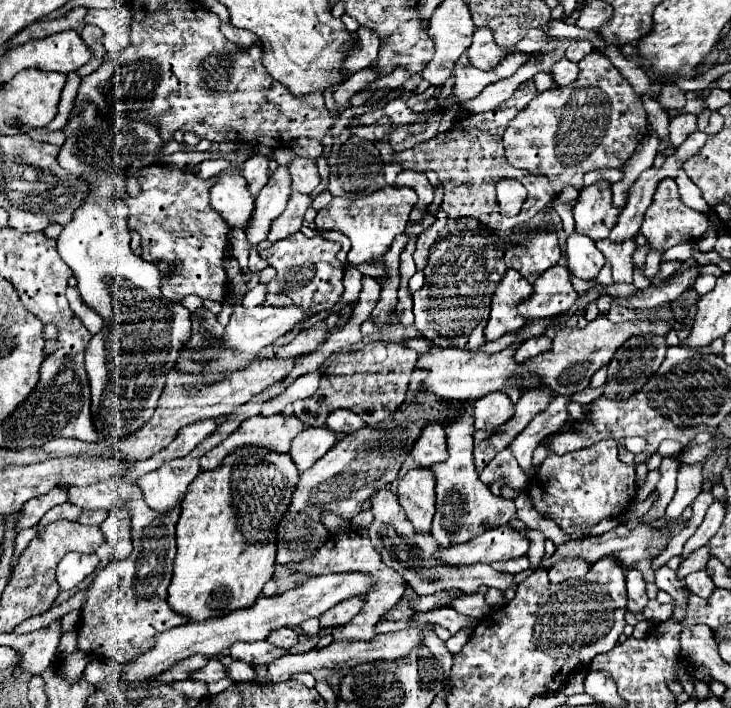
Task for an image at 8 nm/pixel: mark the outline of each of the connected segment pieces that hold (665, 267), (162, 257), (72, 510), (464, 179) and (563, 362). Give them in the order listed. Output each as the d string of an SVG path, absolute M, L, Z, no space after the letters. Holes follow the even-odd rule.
M673 260L673 262L661 262L661 272L659 272L659 276L657 278L653 278L651 282L653 284L657 284L657 282L661 282L661 280L665 280L667 276L671 276L673 272L677 272L677 268L681 266L681 262L679 260Z
M145 166L141 168L141 194L131 198L125 198L125 204L129 206L129 228L135 230L141 236L141 258L153 262L161 272L173 274L171 280L161 282L163 296L179 302L181 298L189 294L197 294L201 298L225 300L225 284L227 284L227 272L225 272L225 258L227 258L227 248L229 248L229 226L227 222L217 214L217 210L209 202L209 190L217 182L219 174L203 180L193 172L183 172L183 170L169 170L165 166Z
M65 502L65 504L59 504L59 506L53 506L39 522L39 532L43 530L43 526L47 526L49 522L55 522L59 518L67 518L67 520L77 520L81 516L81 508L73 506L71 502Z
M527 80L527 84L523 84L521 88L515 90L507 101L505 101L497 110L485 113L467 114L461 116L457 120L453 120L453 126L443 132L433 136L427 142L421 142L409 150L403 152L395 152L391 150L389 144L389 134L395 130L395 126L391 124L391 118L381 118L379 122L375 122L373 126L365 126L359 122L359 116L353 116L351 124L347 126L349 136L355 138L365 138L371 140L381 154L385 164L399 164L405 170L417 170L417 172L427 172L433 170L437 176L451 176L449 180L455 178L455 188L447 188L447 198L443 198L441 210L455 222L469 222L475 220L481 226L493 228L493 230L501 230L507 232L523 222L529 222L537 212L541 212L551 200L553 200L553 188L547 176L543 174L533 174L529 170L517 170L513 168L505 157L505 150L502 146L502 135L504 134L508 123L513 120L517 114L527 108L527 104L539 96L533 80ZM503 178L513 178L519 180L529 196L523 204L521 214L517 214L515 218L503 216L499 214L499 202L497 202L497 194L495 194L495 184Z
M637 310L635 312L637 320L627 320L621 324L615 324L607 320L607 316L597 316L593 322L587 322L585 328L561 328L555 338L553 346L547 354L541 354L533 360L529 360L529 366L541 374L541 382L549 386L553 392L571 396L583 388L589 386L591 376L609 364L613 354L617 352L619 346L623 346L631 336L637 334L655 334L655 336L665 336L671 330L669 320L653 320L653 310Z

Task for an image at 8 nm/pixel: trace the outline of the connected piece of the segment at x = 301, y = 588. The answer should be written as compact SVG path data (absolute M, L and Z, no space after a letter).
M339 572L339 574L313 576L313 578L307 578L307 582L283 592L281 596L271 596L271 598L261 596L251 608L231 612L225 618L211 618L211 622L195 622L195 624L189 622L189 624L177 626L173 630L165 630L153 638L153 646L149 650L139 652L131 662L127 662L123 666L121 680L127 686L131 686L135 682L143 682L143 680L157 676L159 672L167 670L175 662L185 660L193 654L217 656L235 642L265 640L271 630L281 628L281 626L295 628L313 616L321 616L323 612L327 612L329 608L337 606L343 600L367 594L371 590L371 586L373 586L373 576L365 574L365 572Z

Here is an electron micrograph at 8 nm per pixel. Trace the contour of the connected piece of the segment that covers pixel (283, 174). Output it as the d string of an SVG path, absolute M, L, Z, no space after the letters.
M287 166L271 172L269 182L263 186L255 200L255 212L247 226L247 238L255 246L267 238L271 222L285 210L291 196L291 176Z

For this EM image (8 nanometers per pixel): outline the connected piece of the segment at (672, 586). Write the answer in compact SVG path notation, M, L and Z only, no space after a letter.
M667 564L661 566L661 568L657 568L655 570L655 584L657 584L657 588L661 588L661 590L665 590L665 592L671 594L671 598L675 600L673 616L681 618L681 614L685 614L685 596L687 596L687 592L685 592L683 582L677 580L675 570L671 570Z

